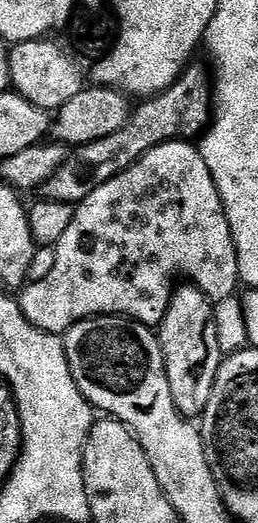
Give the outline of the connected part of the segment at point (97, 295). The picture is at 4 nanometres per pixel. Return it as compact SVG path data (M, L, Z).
M169 140L152 150L148 150L148 154L144 154L128 170L124 170L116 178L104 182L104 186L92 190L92 194L88 194L88 198L84 198L84 202L76 205L74 217L68 225L68 231L64 234L64 238L60 238L58 244L53 245L53 249L56 254L56 266L52 266L52 274L48 274L48 278L43 280L27 283L21 289L17 302L22 307L24 318L28 322L32 322L32 326L36 326L45 332L51 332L56 337L61 337L72 326L79 324L81 320L91 320L93 316L126 316L130 320L135 320L141 324L161 325L164 314L170 305L170 300L174 297L176 291L174 279L177 276L183 276L186 279L183 281L189 282L195 288L199 288L211 302L233 296L240 288L238 255L234 245L234 235L228 226L226 207L222 205L222 199L216 190L216 182L204 162L201 151L193 143L185 140Z

